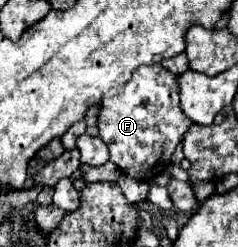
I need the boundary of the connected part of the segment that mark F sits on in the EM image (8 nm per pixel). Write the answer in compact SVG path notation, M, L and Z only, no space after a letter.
M158 64L140 66L122 88L110 88L100 102L98 128L100 138L110 150L110 160L136 180L152 178L158 170L164 172L172 152L190 126L192 120L180 112L180 88L176 76Z

